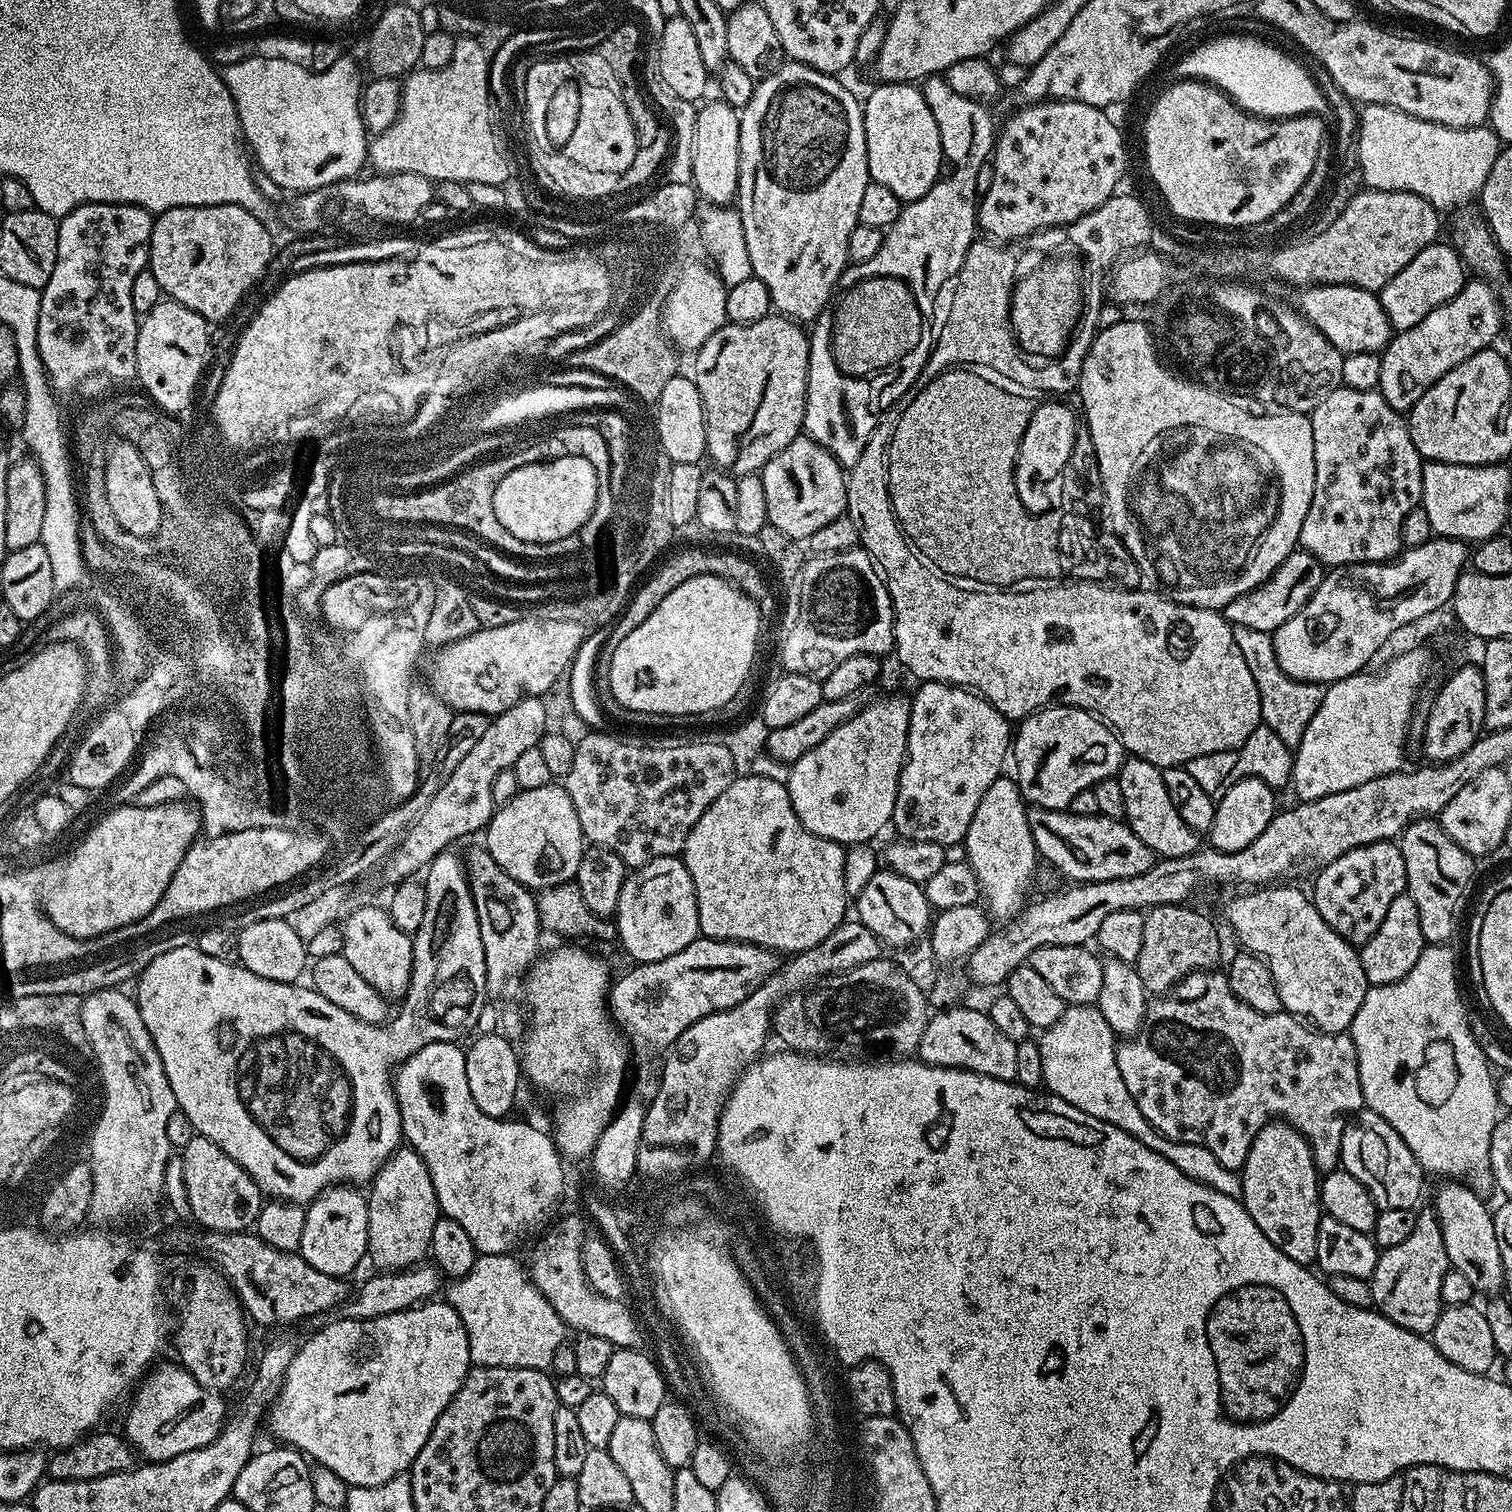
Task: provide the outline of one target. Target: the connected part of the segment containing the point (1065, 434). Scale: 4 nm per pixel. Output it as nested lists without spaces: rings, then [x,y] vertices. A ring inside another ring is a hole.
[[[1060,402],[1039,403],[1020,440],[1016,456],[1015,484],[1022,504],[1030,512],[1042,513],[1048,508],[1050,498],[1044,496],[1044,488],[1067,471],[1071,463],[1071,447],[1076,434],[1077,413]]]

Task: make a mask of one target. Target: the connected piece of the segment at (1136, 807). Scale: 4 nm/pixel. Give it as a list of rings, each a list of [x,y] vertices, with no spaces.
[[[1132,756],[1120,765],[1118,779],[1122,786],[1122,799],[1126,802],[1124,820],[1152,853],[1169,860],[1170,858],[1182,858],[1196,851],[1197,833],[1193,832],[1190,826],[1186,826],[1178,810],[1174,810],[1174,802],[1170,802],[1170,794],[1166,794],[1164,774],[1161,769],[1142,758]]]

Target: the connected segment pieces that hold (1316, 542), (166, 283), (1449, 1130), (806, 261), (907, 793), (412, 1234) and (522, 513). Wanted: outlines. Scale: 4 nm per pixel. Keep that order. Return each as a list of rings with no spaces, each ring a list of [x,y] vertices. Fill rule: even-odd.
[[[1343,386],[1335,388],[1326,398],[1322,398],[1322,402],[1318,402],[1318,406],[1310,415],[1314,430],[1314,502],[1310,502],[1306,522],[1302,522],[1299,547],[1305,552],[1314,554],[1314,558],[1318,558],[1321,564],[1332,568],[1340,568],[1343,564],[1383,564],[1385,560],[1401,555],[1402,522],[1406,522],[1410,510],[1421,507],[1420,495],[1424,469],[1421,454],[1410,438],[1407,419],[1401,413],[1394,411],[1390,402],[1386,402],[1386,398],[1379,390],[1354,390]]]
[[[240,204],[222,206],[186,206],[159,213],[152,222],[152,237],[148,243],[148,268],[158,278],[161,293],[194,310],[204,320],[227,321],[245,299],[244,296],[264,276],[272,260],[274,238],[254,214]]]
[[[1428,944],[1422,950],[1418,962],[1414,962],[1414,970],[1410,970],[1410,974],[1406,974],[1406,978],[1402,978],[1393,984],[1371,985],[1366,998],[1362,998],[1362,1006],[1358,1006],[1358,1014],[1354,1014],[1350,1035],[1358,1054],[1358,1074],[1362,1082],[1362,1094],[1367,1111],[1377,1112],[1382,1119],[1390,1122],[1390,1126],[1400,1135],[1402,1142],[1408,1144],[1409,1150],[1414,1154],[1414,1158],[1419,1161],[1421,1168],[1430,1170],[1430,1172],[1432,1168],[1434,1175],[1444,1176],[1440,1178],[1467,1178],[1471,1187],[1475,1188],[1477,1192],[1487,1194],[1494,1188],[1487,1174],[1490,1170],[1488,1167],[1488,1142],[1496,1128],[1498,1119],[1498,1111],[1496,1112],[1496,1108],[1498,1109],[1496,1080],[1493,1079],[1494,1072],[1484,1054],[1483,1047],[1475,1040],[1474,1034],[1471,1032],[1470,1012],[1464,1009],[1464,1000],[1460,997],[1459,986],[1456,985],[1456,956],[1450,949],[1451,947],[1448,944]]]
[[[785,62],[778,70],[774,70],[766,78],[756,81],[756,89],[748,105],[740,112],[740,173],[738,174],[738,190],[735,207],[740,214],[742,230],[746,234],[746,251],[750,253],[752,274],[762,282],[766,282],[766,290],[770,290],[772,307],[781,316],[797,322],[815,321],[821,312],[829,307],[828,299],[832,291],[837,291],[840,275],[849,266],[848,243],[850,234],[860,223],[858,206],[862,203],[862,194],[870,183],[868,175],[868,155],[866,154],[866,134],[864,133],[864,110],[861,101],[844,84],[839,84],[835,75],[819,72],[805,64]]]
[[[926,680],[919,685],[916,696],[911,697],[912,709],[910,710],[910,730],[908,731],[908,753],[904,756],[904,768],[900,771],[898,782],[898,794],[894,802],[894,814],[890,821],[891,827],[896,827],[895,835],[906,840],[917,840],[918,842],[938,842],[945,846],[951,844],[959,845],[965,834],[970,830],[970,822],[974,818],[974,810],[978,810],[978,802],[982,802],[982,794],[990,790],[990,782],[994,782],[1005,771],[1004,759],[1009,759],[1010,745],[1014,740],[1014,728],[1008,717],[983,696],[967,689],[958,688],[955,684],[946,684],[938,680]]]
[[[400,1146],[381,1166],[370,1182],[368,1197],[368,1251],[373,1269],[398,1272],[423,1261],[430,1252],[430,1238],[434,1226],[442,1219],[438,1198],[434,1194],[434,1182],[430,1182],[430,1170],[416,1151]]]
[[[568,455],[510,470],[493,494],[494,514],[514,538],[522,538],[527,544],[549,544],[577,535],[590,518],[598,498],[598,474],[586,458]]]

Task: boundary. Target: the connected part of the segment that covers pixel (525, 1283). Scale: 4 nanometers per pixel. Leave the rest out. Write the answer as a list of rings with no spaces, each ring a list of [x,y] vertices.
[[[486,1254],[477,1255],[474,1266],[465,1274],[459,1277],[448,1288],[447,1303],[451,1304],[454,1310],[462,1318],[462,1326],[466,1326],[466,1334],[470,1342],[470,1358],[473,1365],[480,1366],[485,1362],[544,1362],[540,1360],[552,1360],[560,1343],[564,1340],[566,1325],[562,1318],[546,1302],[546,1298],[534,1286],[534,1282],[528,1276],[525,1265],[515,1260],[515,1255]]]

